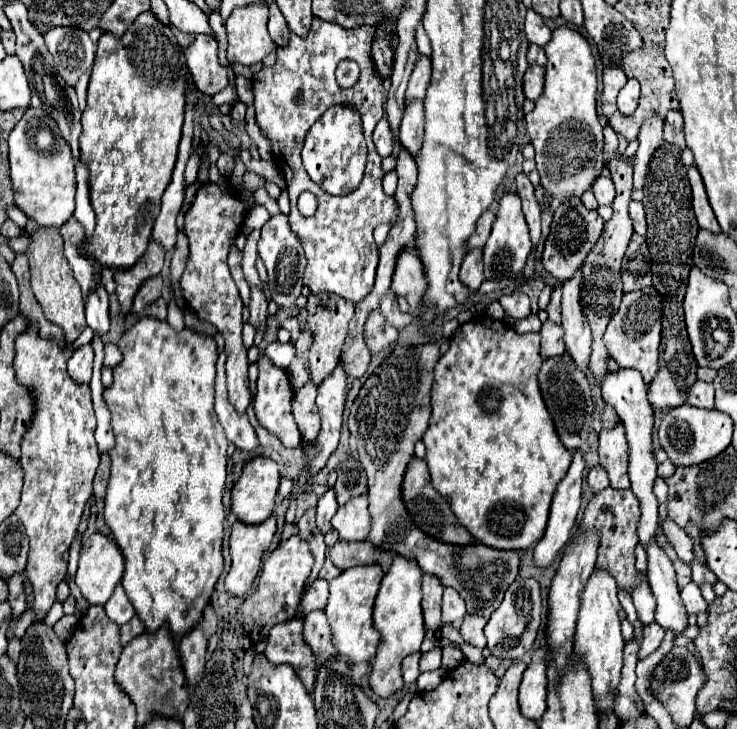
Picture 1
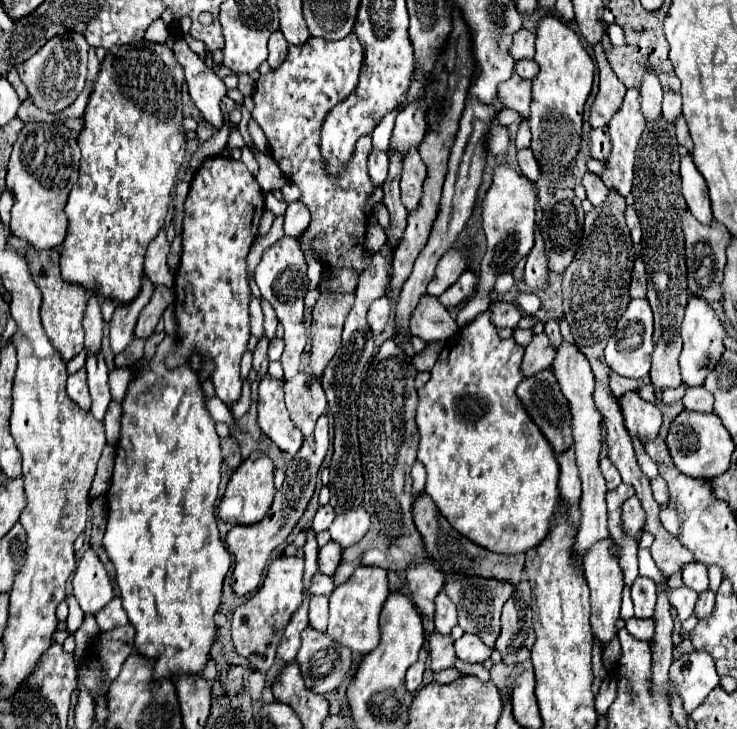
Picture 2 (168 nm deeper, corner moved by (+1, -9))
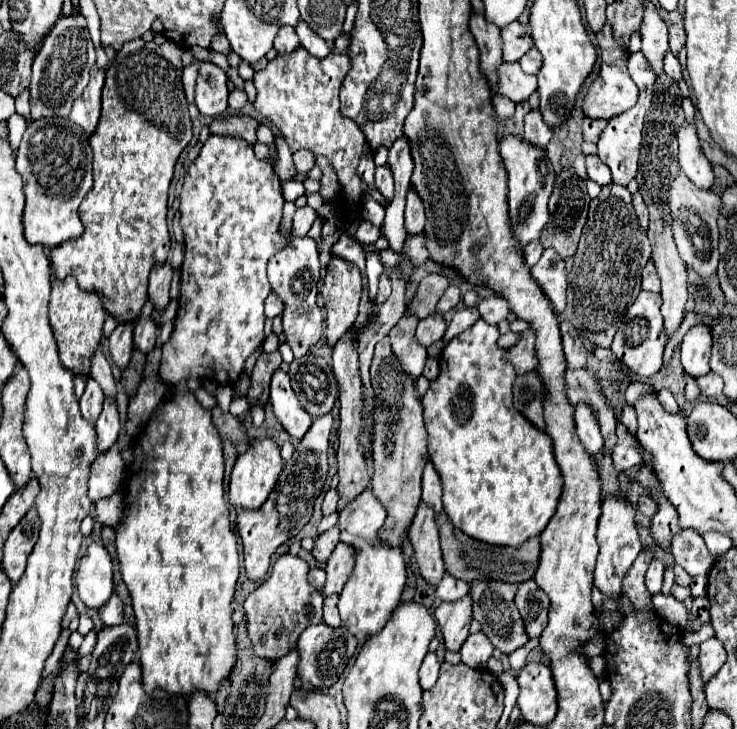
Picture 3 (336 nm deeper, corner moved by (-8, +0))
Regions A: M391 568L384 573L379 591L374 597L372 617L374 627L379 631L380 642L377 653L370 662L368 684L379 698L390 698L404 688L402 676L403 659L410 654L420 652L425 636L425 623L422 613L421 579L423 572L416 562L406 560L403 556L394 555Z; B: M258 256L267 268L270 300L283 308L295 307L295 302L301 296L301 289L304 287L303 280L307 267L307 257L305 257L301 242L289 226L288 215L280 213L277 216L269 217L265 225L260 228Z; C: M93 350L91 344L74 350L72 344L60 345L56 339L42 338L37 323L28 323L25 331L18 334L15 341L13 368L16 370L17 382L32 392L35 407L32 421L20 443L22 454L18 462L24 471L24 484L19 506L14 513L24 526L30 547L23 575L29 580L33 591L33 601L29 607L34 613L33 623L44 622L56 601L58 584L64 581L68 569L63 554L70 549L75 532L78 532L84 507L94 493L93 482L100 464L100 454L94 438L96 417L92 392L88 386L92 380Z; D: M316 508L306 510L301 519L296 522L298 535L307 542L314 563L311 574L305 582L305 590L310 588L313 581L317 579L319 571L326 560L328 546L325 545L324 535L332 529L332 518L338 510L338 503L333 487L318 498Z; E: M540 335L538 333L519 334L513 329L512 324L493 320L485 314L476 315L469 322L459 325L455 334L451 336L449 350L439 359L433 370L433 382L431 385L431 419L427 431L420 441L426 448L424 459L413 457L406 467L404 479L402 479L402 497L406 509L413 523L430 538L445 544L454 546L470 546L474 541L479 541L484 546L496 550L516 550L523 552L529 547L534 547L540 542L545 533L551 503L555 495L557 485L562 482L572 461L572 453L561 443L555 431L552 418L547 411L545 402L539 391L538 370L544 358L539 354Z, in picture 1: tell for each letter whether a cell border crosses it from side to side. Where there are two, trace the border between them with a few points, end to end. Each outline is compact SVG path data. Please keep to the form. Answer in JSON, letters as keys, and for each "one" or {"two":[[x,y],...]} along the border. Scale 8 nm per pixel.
{"A":"one","B":"one","C":{"two":[[74,350],[67,359],[66,372],[75,382],[87,385]]},"D":{"two":[[316,508],[315,524],[324,534]]},"E":{"two":[[424,458],[428,467],[430,484],[446,501],[458,521],[475,540]]}}

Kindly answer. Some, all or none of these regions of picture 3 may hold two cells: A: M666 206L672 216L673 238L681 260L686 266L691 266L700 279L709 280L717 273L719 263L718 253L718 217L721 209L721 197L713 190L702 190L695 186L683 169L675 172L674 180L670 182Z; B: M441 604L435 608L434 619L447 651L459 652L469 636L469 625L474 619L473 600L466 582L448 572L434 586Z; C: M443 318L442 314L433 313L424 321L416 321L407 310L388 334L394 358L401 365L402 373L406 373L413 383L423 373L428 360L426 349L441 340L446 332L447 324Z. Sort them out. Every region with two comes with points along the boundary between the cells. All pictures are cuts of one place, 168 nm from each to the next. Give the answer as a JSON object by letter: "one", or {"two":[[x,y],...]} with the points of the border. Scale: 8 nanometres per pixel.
{"A":"one","B":{"two":[[469,593],[453,601],[441,601]]},"C":{"two":[[418,321],[414,336],[425,349]]}}

